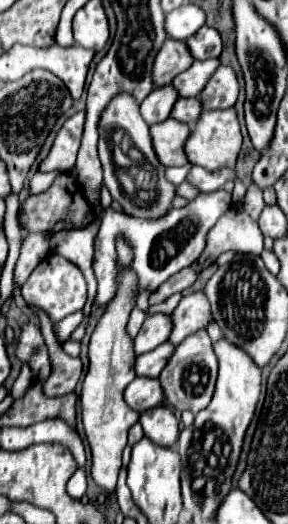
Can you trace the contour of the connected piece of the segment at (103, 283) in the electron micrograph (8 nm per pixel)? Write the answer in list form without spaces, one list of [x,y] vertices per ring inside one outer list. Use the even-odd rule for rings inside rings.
[[[216,190],[210,194],[198,194],[194,200],[190,200],[184,208],[172,208],[162,218],[146,220],[146,218],[134,218],[126,216],[122,212],[108,208],[96,208],[94,212],[100,216],[100,230],[96,238],[96,256],[94,256],[94,274],[98,280],[98,294],[96,304],[106,306],[108,300],[116,294],[116,276],[118,276],[118,264],[116,264],[116,248],[114,240],[118,234],[124,234],[130,244],[134,246],[134,260],[132,270],[140,278],[140,290],[158,288],[164,280],[180,272],[182,268],[188,268],[192,262],[200,258],[200,254],[206,248],[206,236],[210,228],[216,224],[216,220],[228,212],[232,206],[232,194],[224,190]]]

